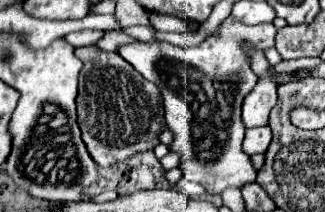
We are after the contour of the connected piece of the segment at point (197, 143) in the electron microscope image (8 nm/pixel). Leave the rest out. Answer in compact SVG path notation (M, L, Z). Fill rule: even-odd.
M229 16L220 25L218 33L220 37L208 37L196 47L138 41L118 49L122 59L126 59L142 77L160 87L164 97L164 121L168 131L174 133L170 151L180 155L182 177L204 185L208 195L222 195L228 187L242 189L256 181L250 157L242 151L246 127L240 119L240 107L258 77L252 73L240 43L250 41L260 51L274 47L276 27L274 23L247 26Z

